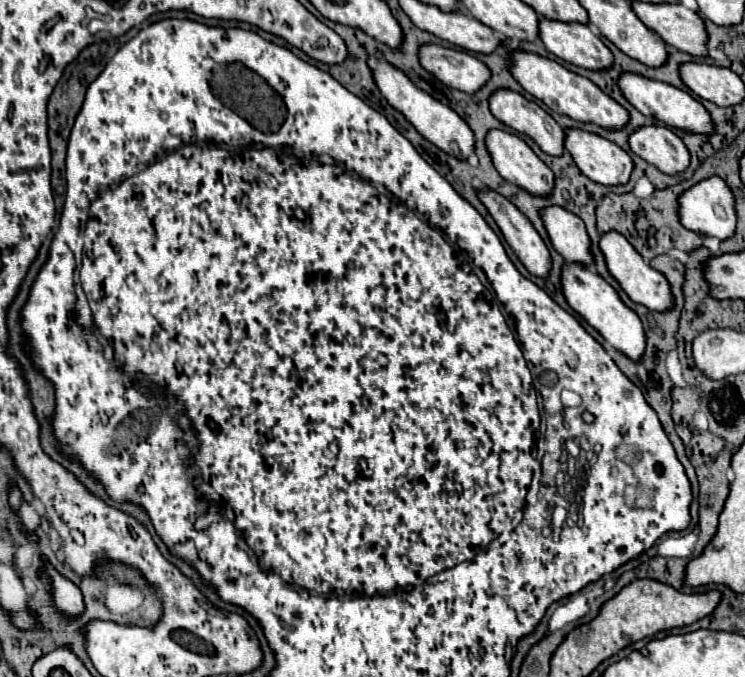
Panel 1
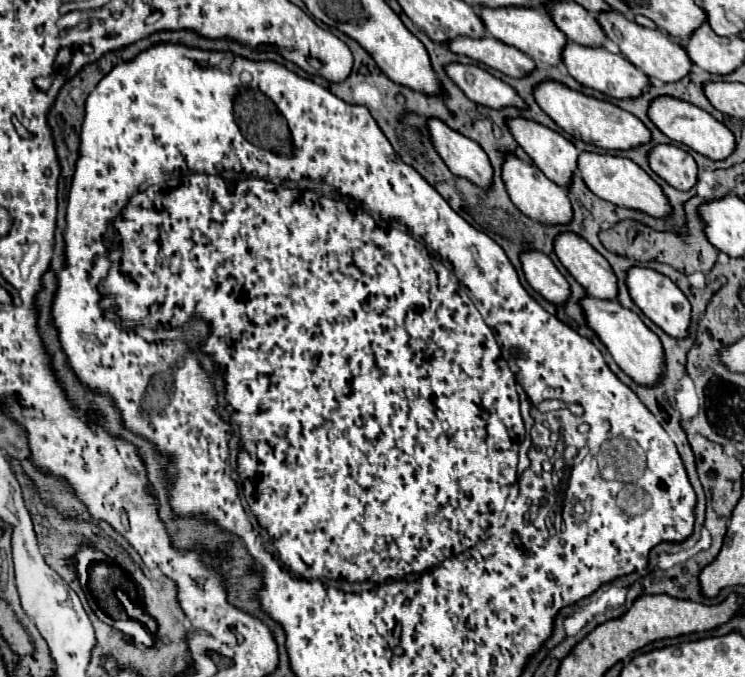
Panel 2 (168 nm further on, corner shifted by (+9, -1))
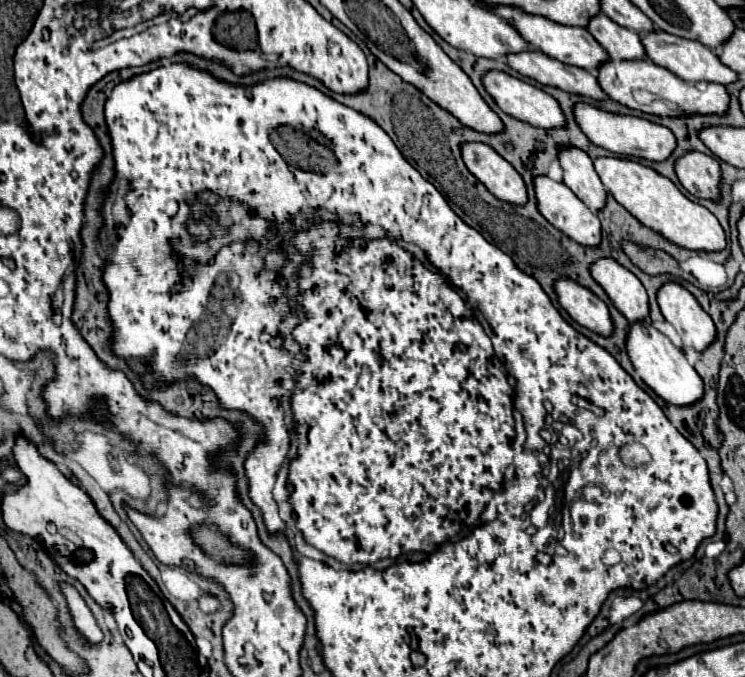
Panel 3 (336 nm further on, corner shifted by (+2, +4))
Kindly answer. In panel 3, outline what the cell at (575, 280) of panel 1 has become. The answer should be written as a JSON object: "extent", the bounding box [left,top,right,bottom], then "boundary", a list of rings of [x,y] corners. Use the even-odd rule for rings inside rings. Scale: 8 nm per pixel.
{"extent":[626,321,704,407],"boundary":[[[650,321],[630,325],[626,347],[628,347],[630,361],[632,361],[634,369],[638,371],[638,375],[642,377],[642,381],[658,397],[662,397],[666,403],[686,407],[686,405],[694,405],[694,403],[702,401],[702,397],[704,397],[704,381],[702,381],[702,377],[686,361],[684,351],[680,347],[676,347],[666,335],[662,335]]]}

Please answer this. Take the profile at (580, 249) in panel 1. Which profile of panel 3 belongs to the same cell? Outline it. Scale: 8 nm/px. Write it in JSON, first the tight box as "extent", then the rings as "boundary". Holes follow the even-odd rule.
{"extent":[592,259,650,323],"boundary":[[[600,259],[596,261],[596,265],[592,265],[592,275],[596,277],[596,281],[600,281],[600,285],[604,285],[616,309],[630,323],[640,323],[648,319],[650,307],[646,289],[632,273],[628,273],[628,269],[616,265],[616,261]]]}

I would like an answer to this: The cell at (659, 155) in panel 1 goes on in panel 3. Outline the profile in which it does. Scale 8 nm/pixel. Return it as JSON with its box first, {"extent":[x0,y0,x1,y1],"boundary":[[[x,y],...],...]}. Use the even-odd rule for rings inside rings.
{"extent":[676,151,720,201],"boundary":[[[692,151],[676,161],[676,175],[680,183],[700,199],[718,201],[720,199],[720,163],[716,157]]]}

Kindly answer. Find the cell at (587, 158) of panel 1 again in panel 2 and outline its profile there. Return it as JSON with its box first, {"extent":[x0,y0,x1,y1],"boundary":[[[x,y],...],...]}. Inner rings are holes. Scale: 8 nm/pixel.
{"extent":[577,152,669,218],"boundary":[[[581,152],[579,160],[577,160],[577,170],[579,170],[583,182],[587,184],[587,188],[603,200],[609,200],[617,206],[639,208],[655,218],[665,216],[669,210],[663,190],[649,178],[649,174],[645,170],[641,170],[629,158],[611,156],[611,154],[597,154],[597,152]]]}

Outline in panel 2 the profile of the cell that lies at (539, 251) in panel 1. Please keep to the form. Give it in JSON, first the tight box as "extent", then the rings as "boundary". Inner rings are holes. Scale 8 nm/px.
{"extent":[519,248,569,304],"boundary":[[[531,248],[531,250],[523,250],[519,258],[521,258],[523,274],[535,292],[539,292],[543,298],[547,298],[553,304],[563,304],[567,300],[569,284],[547,254]]]}

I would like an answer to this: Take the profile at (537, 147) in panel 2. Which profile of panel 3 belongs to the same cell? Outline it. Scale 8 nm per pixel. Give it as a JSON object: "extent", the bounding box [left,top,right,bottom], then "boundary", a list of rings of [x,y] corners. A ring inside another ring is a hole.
{"extent":[558,149,608,211],"boundary":[[[564,149],[558,161],[564,169],[564,183],[574,191],[574,195],[582,199],[590,211],[604,209],[608,191],[594,171],[592,159],[580,149]]]}

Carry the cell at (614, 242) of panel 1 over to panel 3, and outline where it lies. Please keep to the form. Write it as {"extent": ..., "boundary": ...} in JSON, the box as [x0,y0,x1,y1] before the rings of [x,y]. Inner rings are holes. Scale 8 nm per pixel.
{"extent":[658,283,716,353],"boundary":[[[666,283],[658,291],[658,305],[664,319],[680,335],[684,349],[702,353],[716,341],[716,325],[712,317],[682,285]]]}

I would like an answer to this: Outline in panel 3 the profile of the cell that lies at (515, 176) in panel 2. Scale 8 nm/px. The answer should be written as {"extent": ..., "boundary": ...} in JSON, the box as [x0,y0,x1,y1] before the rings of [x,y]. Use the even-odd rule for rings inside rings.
{"extent":[534,177,602,247],"boundary":[[[536,177],[534,183],[536,183],[538,209],[556,229],[560,229],[564,235],[568,235],[570,239],[574,239],[580,245],[586,245],[586,247],[598,247],[600,245],[602,227],[600,227],[600,219],[596,213],[592,213],[564,183],[556,183],[550,177]]]}

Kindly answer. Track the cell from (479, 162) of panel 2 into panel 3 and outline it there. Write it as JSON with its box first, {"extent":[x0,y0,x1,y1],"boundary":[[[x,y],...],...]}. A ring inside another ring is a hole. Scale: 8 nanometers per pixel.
{"extent":[462,143,528,205],"boundary":[[[468,143],[462,149],[462,157],[470,173],[482,181],[496,199],[512,205],[524,205],[528,201],[528,189],[522,175],[492,147],[484,143]]]}

